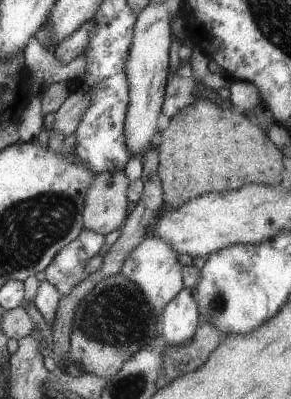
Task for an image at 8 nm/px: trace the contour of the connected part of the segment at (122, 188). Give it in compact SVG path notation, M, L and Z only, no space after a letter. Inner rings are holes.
M123 171L95 175L83 195L82 229L105 236L122 225L131 207L126 197L127 185Z

